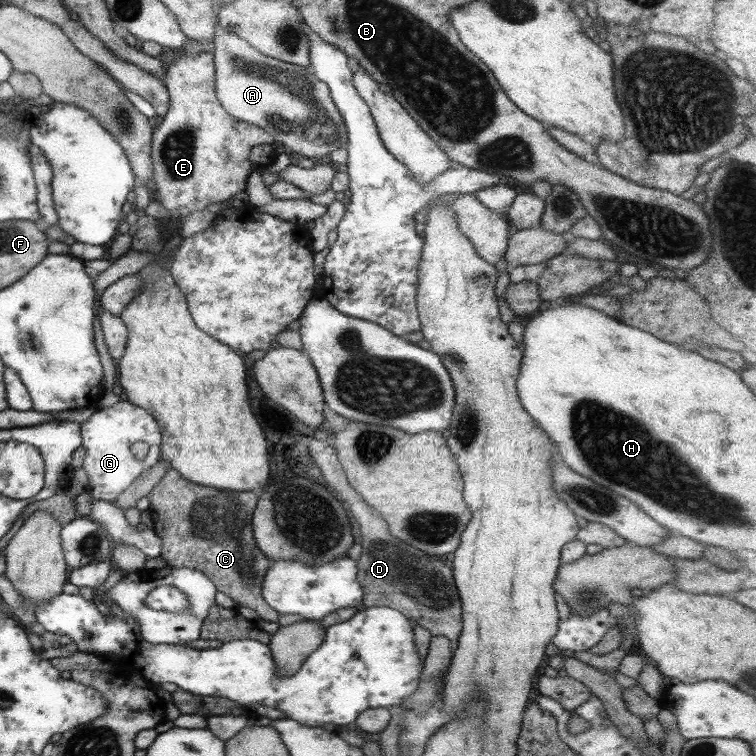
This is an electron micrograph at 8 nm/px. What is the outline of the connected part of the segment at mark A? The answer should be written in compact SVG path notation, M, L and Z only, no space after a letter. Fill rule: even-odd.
M217 18L217 22L215 22L215 26L214 26L214 35L212 38L212 43L213 43L213 62L214 62L214 85L215 85L215 94L217 97L217 100L220 102L220 105L225 109L225 112L228 112L231 116L234 116L235 119L237 119L238 121L243 121L252 125L255 125L256 127L261 128L261 130L263 130L266 134L269 134L269 136L271 136L271 138L273 138L273 140L277 143L281 143L283 147L286 148L287 152L293 157L297 157L297 156L305 156L305 158L310 158L314 161L318 161L319 158L321 158L321 156L325 156L325 155L329 155L329 152L333 152L333 150L337 150L337 148L343 148L345 149L347 146L347 136L345 136L345 132L346 132L346 126L345 123L343 122L342 116L339 114L339 111L336 109L336 106L333 104L333 101L331 100L330 94L329 94L329 89L327 88L327 85L323 84L322 82L319 82L319 80L317 80L315 78L315 75L312 73L311 68L310 67L306 67L303 68L302 66L297 66L295 64L289 64L277 59L273 59L273 58L269 58L268 56L265 56L264 54L261 54L258 50L255 50L255 48L253 48L250 44L247 44L247 42L245 42L245 40L240 39L238 36L235 36L234 34L231 34L230 32L227 32L221 25L218 24L218 18Z

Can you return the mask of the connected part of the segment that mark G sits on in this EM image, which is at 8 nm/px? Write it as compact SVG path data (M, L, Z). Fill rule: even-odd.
M118 401L109 408L95 410L80 424L81 446L85 455L81 469L87 474L87 485L84 492L99 500L110 503L121 491L129 487L145 470L149 470L160 458L160 432L155 419L133 404ZM145 442L148 446L143 461L133 457L131 444Z

